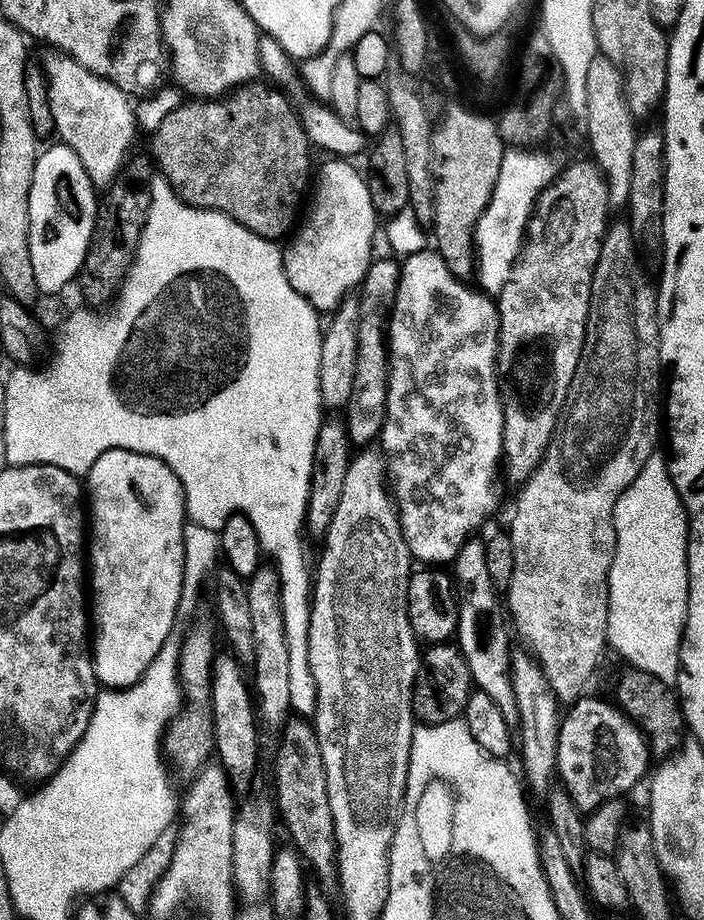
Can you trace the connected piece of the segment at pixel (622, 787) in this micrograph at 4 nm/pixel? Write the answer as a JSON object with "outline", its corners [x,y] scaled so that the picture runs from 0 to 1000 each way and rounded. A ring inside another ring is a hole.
{"outline":[[[825,755],[808,768],[814,770],[800,775],[790,816],[790,843],[827,885],[844,882],[864,870],[885,866],[885,861],[895,860],[923,839],[923,814],[908,789],[874,764],[862,765],[835,755]]]}

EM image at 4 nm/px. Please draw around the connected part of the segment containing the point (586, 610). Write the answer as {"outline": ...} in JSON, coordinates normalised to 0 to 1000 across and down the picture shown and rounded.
{"outline":[[[869,241],[869,242],[865,242],[865,245],[864,245],[864,247],[862,247],[862,249],[861,249],[861,251],[859,251],[859,254],[858,254],[858,262],[857,262],[857,263],[855,263],[855,267],[854,267],[854,268],[852,268],[852,275],[851,275],[851,276],[849,276],[849,285],[848,285],[848,286],[847,286],[847,288],[845,288],[845,289],[844,289],[844,302],[842,302],[842,303],[841,303],[841,323],[839,323],[839,324],[838,324],[838,337],[837,337],[837,338],[835,338],[835,358],[834,358],[834,359],[832,359],[832,363],[831,363],[831,364],[830,364],[830,379],[828,379],[828,380],[827,380],[827,385],[825,385],[825,386],[824,386],[824,392],[822,392],[822,393],[821,393],[821,398],[820,398],[820,399],[818,399],[818,401],[817,401],[817,402],[815,402],[815,411],[814,411],[814,412],[813,412],[813,414],[811,414],[811,415],[810,415],[810,424],[808,424],[808,425],[807,425],[807,427],[805,427],[805,428],[804,428],[804,437],[803,437],[803,438],[801,438],[801,445],[798,445],[798,446],[797,446],[797,448],[795,448],[795,457],[794,457],[794,459],[791,459],[791,460],[790,460],[790,466],[788,466],[788,467],[787,467],[787,472],[786,472],[786,473],[784,473],[784,478],[783,478],[783,480],[780,480],[780,483],[778,483],[778,490],[777,490],[777,491],[774,491],[774,493],[773,493],[773,496],[771,496],[771,498],[768,498],[768,500],[767,500],[767,504],[766,504],[766,505],[764,505],[764,508],[761,508],[761,509],[760,509],[760,511],[759,511],[759,512],[757,512],[757,513],[756,513],[756,514],[754,514],[754,515],[753,515],[753,520],[751,520],[751,521],[750,521],[750,522],[746,522],[746,523],[744,523],[744,525],[743,525],[743,526],[740,526],[740,527],[737,527],[737,530],[736,530],[736,534],[734,534],[734,535],[739,535],[739,536],[736,536],[736,537],[734,537],[734,539],[733,539],[733,549],[730,549],[730,550],[729,550],[729,552],[727,552],[727,574],[726,574],[726,573],[724,573],[724,582],[726,582],[726,584],[727,584],[727,592],[729,592],[729,593],[730,593],[730,624],[729,624],[729,625],[727,625],[727,632],[724,632],[724,634],[722,634],[722,638],[720,638],[720,640],[719,640],[719,647],[722,647],[722,661],[720,661],[720,660],[719,660],[719,665],[720,665],[720,668],[722,668],[722,670],[723,670],[723,671],[724,671],[724,674],[726,674],[726,677],[727,677],[727,678],[729,678],[729,679],[730,679],[730,683],[732,683],[732,678],[730,678],[730,677],[733,677],[733,683],[734,683],[734,685],[736,685],[736,686],[739,686],[739,691],[740,691],[740,693],[741,693],[741,695],[744,695],[744,696],[746,696],[746,698],[747,698],[747,699],[750,699],[750,700],[751,700],[751,702],[750,702],[750,701],[749,701],[749,703],[750,703],[750,704],[751,704],[751,705],[753,705],[753,709],[754,709],[754,712],[756,712],[756,713],[757,713],[757,714],[759,714],[759,716],[760,716],[760,718],[761,718],[761,721],[763,721],[763,722],[766,722],[766,723],[767,723],[767,726],[768,726],[768,727],[770,727],[770,729],[773,729],[773,736],[774,736],[774,737],[777,737],[777,738],[778,738],[778,745],[781,745],[781,746],[783,746],[783,747],[784,747],[784,753],[787,753],[787,755],[790,755],[790,759],[791,759],[791,762],[795,762],[795,763],[803,763],[803,762],[801,762],[801,761],[807,761],[807,762],[805,762],[805,763],[813,763],[813,762],[817,762],[817,761],[818,761],[818,760],[820,760],[820,758],[822,758],[822,757],[824,757],[824,755],[825,755],[825,753],[828,753],[828,752],[830,752],[830,751],[831,751],[831,749],[834,749],[834,748],[830,748],[830,747],[832,747],[832,746],[834,746],[834,743],[835,743],[835,738],[838,738],[838,737],[839,737],[839,735],[841,735],[841,729],[844,729],[844,728],[845,728],[845,726],[847,726],[847,721],[849,721],[849,720],[851,720],[851,717],[852,717],[852,708],[855,708],[855,707],[857,707],[857,704],[861,704],[861,697],[862,697],[862,695],[864,695],[864,625],[865,625],[865,624],[866,624],[866,611],[868,611],[868,610],[869,610],[869,608],[871,608],[871,607],[872,607],[872,598],[874,598],[874,597],[875,597],[875,577],[874,577],[874,576],[872,576],[872,567],[871,567],[871,566],[869,566],[869,564],[871,564],[871,563],[872,563],[872,550],[874,550],[874,549],[875,549],[875,547],[876,547],[876,546],[878,546],[878,541],[879,541],[879,540],[881,540],[881,538],[882,538],[882,537],[884,537],[884,536],[885,536],[885,535],[886,535],[886,534],[888,534],[888,533],[889,533],[889,528],[895,528],[895,524],[901,524],[901,520],[906,520],[906,515],[908,515],[908,514],[909,514],[909,512],[911,512],[911,511],[912,511],[912,507],[918,507],[918,498],[923,498],[923,493],[925,493],[925,492],[926,492],[926,491],[930,491],[930,490],[933,490],[933,487],[935,487],[935,483],[932,483],[932,477],[935,477],[935,476],[936,476],[936,474],[938,474],[938,477],[939,477],[939,474],[940,474],[940,397],[939,397],[939,395],[938,395],[938,349],[936,349],[936,348],[933,348],[933,346],[932,346],[932,320],[933,320],[933,314],[932,314],[932,313],[930,313],[930,312],[929,312],[929,309],[928,309],[928,305],[926,305],[926,309],[925,309],[925,307],[923,307],[923,305],[920,305],[920,296],[919,296],[919,293],[918,293],[918,292],[915,292],[915,287],[913,287],[913,285],[915,285],[915,286],[916,286],[916,284],[915,284],[915,283],[913,283],[913,282],[912,282],[912,275],[911,275],[911,273],[909,273],[909,271],[908,271],[908,268],[906,268],[906,266],[905,266],[905,263],[903,263],[903,260],[902,260],[902,259],[901,259],[901,254],[899,254],[899,253],[898,253],[898,251],[896,251],[896,250],[895,250],[895,246],[893,246],[893,245],[892,245],[892,242],[889,242],[889,241],[881,241],[881,243],[875,243],[875,241]]]}

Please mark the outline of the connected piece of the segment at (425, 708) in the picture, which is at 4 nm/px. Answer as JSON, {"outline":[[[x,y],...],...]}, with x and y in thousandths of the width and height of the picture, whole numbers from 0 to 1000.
{"outline":[[[646,699],[608,700],[604,705],[595,710],[585,742],[585,777],[598,788],[652,783],[673,751],[668,724]]]}

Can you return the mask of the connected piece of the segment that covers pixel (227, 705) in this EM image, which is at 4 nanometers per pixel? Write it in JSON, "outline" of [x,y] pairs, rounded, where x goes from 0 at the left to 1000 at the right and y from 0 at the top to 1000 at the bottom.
{"outline":[[[308,711],[301,716],[301,802],[304,822],[311,834],[324,840],[325,849],[337,862],[347,861],[358,852],[364,843],[364,829],[369,822],[364,816],[369,813],[366,792],[366,770],[361,764],[361,752],[355,739],[347,736],[348,723],[328,711]]]}

